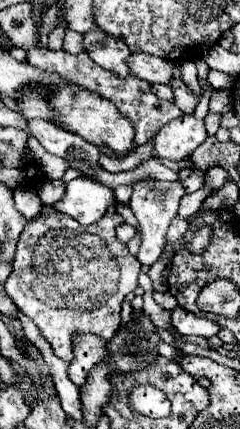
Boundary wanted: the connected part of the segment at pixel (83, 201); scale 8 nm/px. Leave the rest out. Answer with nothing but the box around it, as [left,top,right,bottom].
[55,178,117,226]

